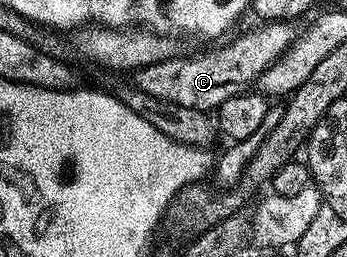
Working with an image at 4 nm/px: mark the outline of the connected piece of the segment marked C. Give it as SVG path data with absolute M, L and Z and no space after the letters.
M267 21L259 26L263 27L255 27L233 43L207 51L204 55L191 55L188 59L156 58L155 62L134 72L133 84L137 90L159 98L161 102L214 112L222 103L229 101L229 97L244 94L248 90L247 85L280 59L297 37L297 31L291 28L294 26L287 21Z

